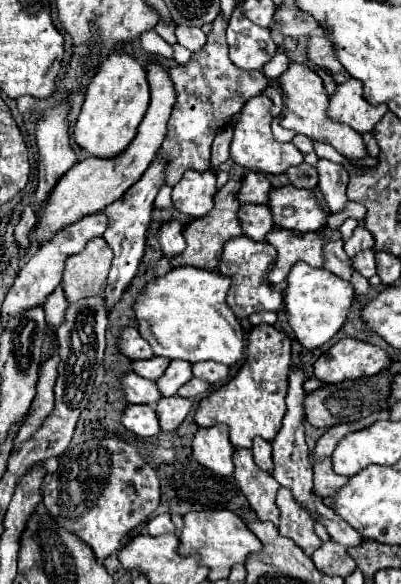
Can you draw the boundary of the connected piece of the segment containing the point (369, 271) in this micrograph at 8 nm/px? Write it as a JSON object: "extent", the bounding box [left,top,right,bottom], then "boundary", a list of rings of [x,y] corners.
{"extent":[353,250,377,278],"boundary":[[[365,250],[353,258],[353,266],[357,272],[361,272],[365,278],[371,278],[377,274],[377,264],[375,264],[375,250]]]}

